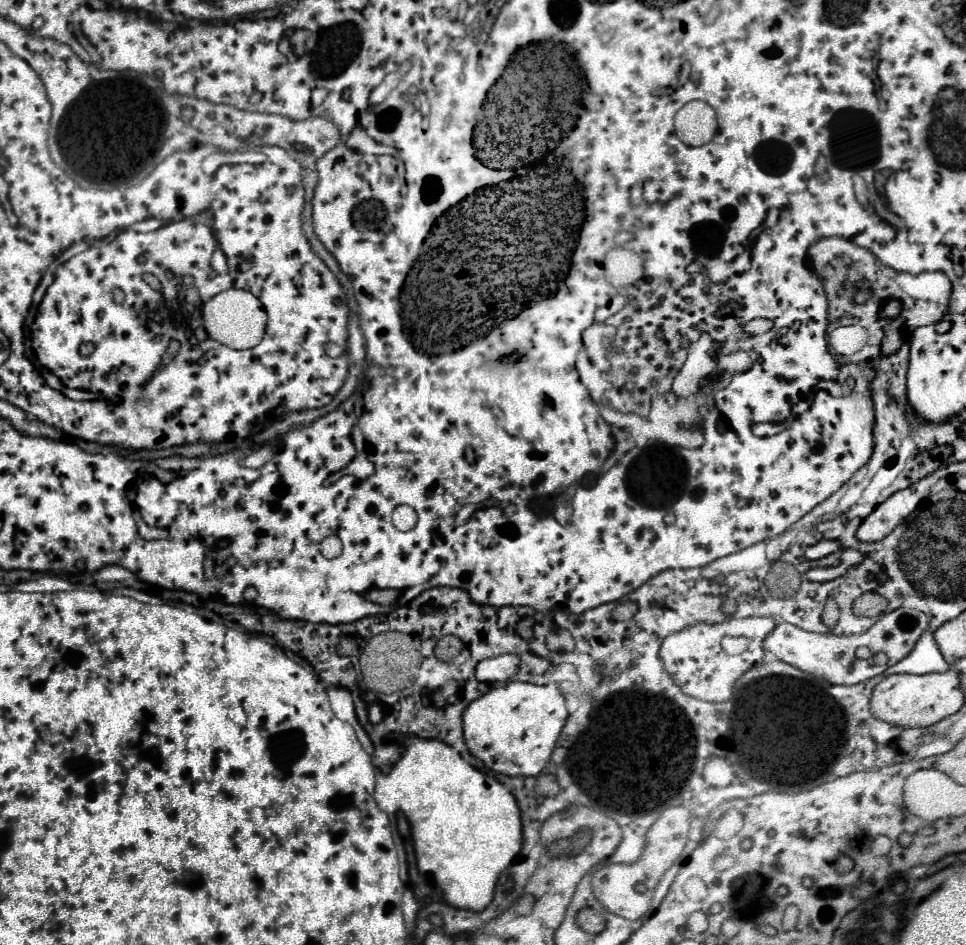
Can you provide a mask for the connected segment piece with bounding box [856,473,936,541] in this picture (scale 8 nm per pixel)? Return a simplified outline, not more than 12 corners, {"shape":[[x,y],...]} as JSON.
{"shape":[[936,473],[890,495],[858,527],[880,541],[928,497]]}

